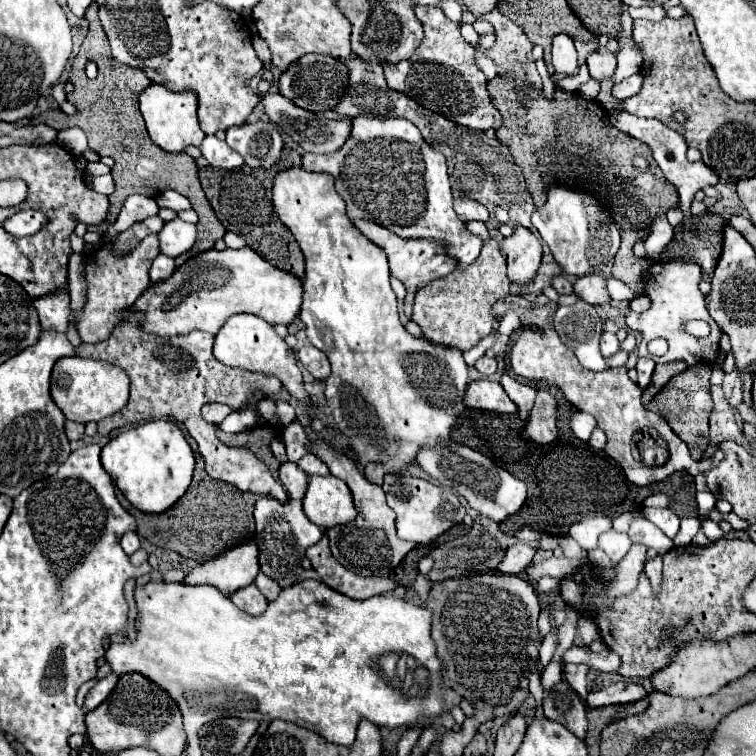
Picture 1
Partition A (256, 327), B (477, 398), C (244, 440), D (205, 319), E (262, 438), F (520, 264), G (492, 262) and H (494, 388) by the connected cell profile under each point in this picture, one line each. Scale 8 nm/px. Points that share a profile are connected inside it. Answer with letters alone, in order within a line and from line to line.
A
B H
C E
D
F
G

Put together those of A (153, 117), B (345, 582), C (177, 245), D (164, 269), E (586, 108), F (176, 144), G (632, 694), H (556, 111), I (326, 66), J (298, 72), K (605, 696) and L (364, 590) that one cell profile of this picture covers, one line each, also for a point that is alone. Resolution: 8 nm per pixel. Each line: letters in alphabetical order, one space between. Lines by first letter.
A F
B L
C
D
E H
G K
I J

